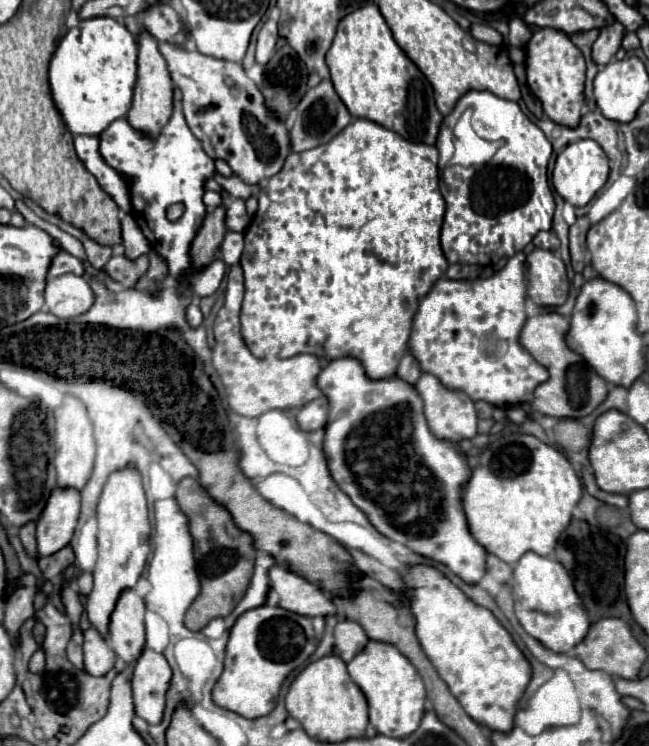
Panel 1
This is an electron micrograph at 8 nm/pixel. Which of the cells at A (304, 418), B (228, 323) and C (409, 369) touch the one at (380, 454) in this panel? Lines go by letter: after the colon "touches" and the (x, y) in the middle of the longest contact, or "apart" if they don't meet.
A: touches (328, 409)
B: touches (316, 380)
C: touches (404, 379)

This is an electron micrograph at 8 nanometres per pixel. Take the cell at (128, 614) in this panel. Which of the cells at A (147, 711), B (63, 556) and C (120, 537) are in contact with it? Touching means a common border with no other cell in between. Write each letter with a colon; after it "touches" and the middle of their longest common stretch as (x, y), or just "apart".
A: touches (139, 656)
B: apart
C: touches (114, 609)

